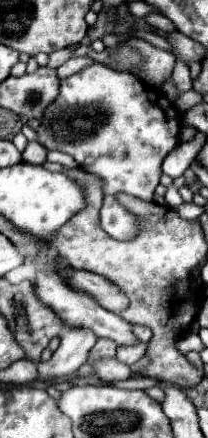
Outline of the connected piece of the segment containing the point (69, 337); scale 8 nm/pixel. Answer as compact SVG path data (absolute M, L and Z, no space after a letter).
M66 327L60 337L60 347L54 351L48 363L40 363L40 381L52 381L60 377L70 377L86 363L90 349L96 345L98 337L84 327Z

